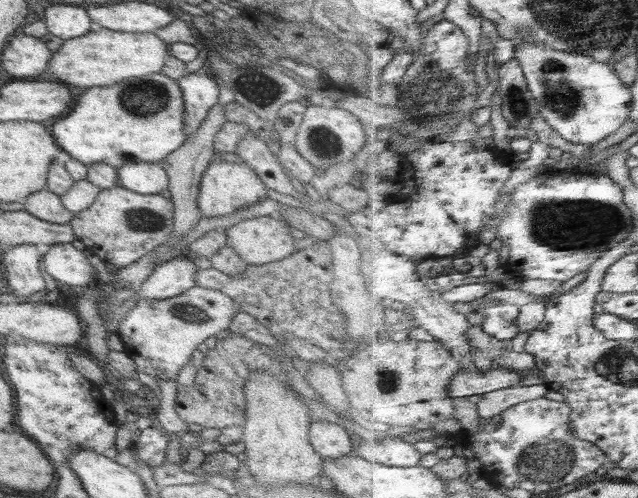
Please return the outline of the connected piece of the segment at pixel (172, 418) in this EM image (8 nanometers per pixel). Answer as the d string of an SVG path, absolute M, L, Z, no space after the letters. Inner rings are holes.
M157 380L161 398L159 398L159 412L156 413L156 426L168 435L179 432L187 432L186 423L183 422L175 412L174 394L177 384L174 381Z

